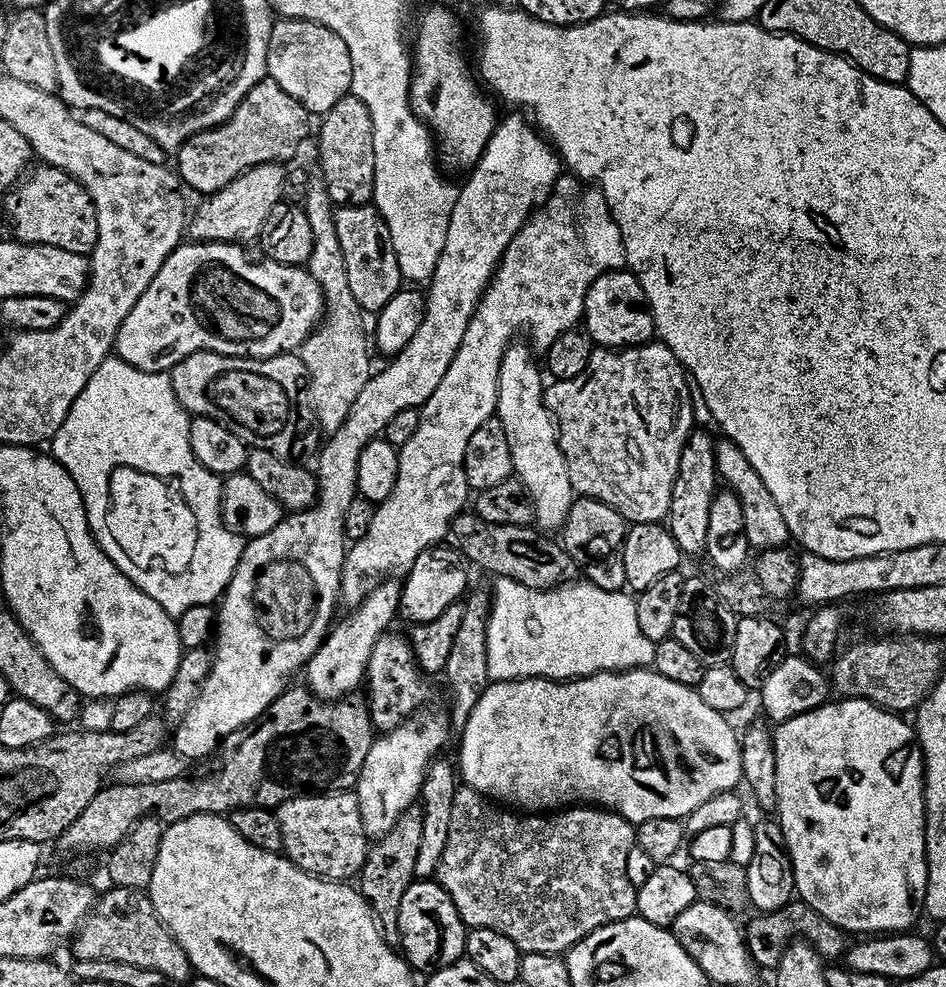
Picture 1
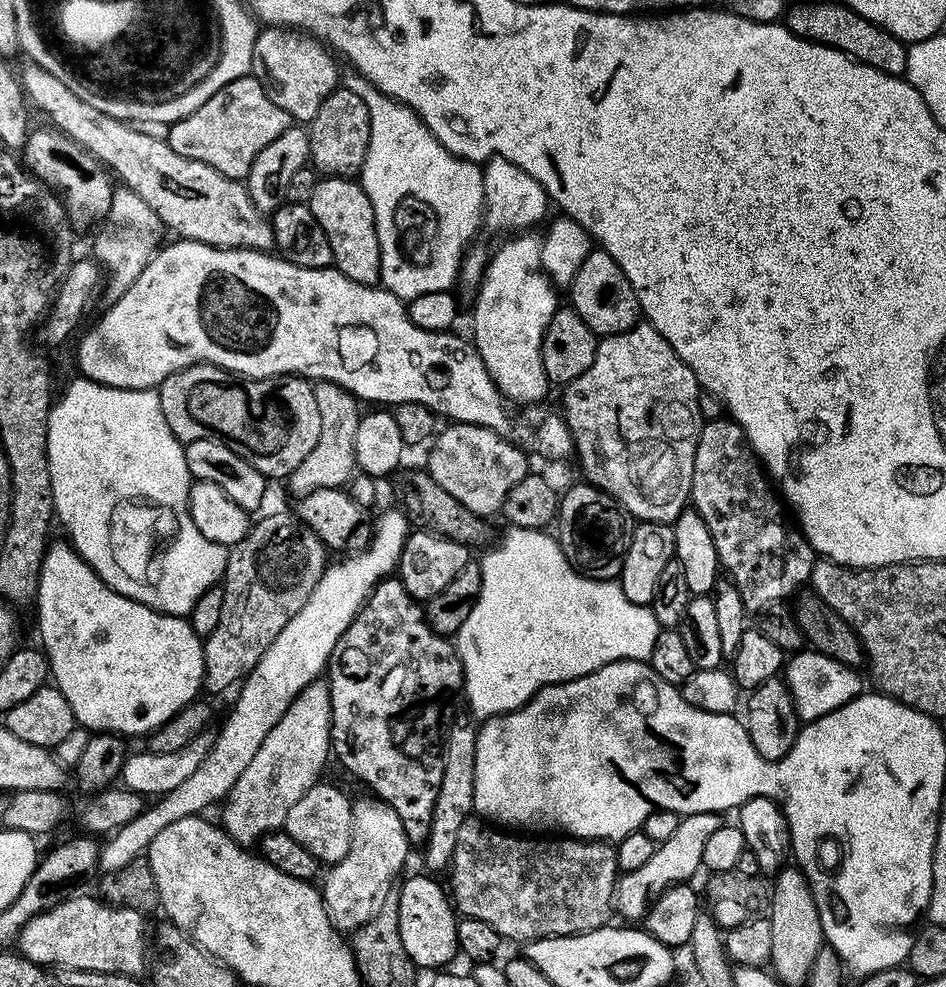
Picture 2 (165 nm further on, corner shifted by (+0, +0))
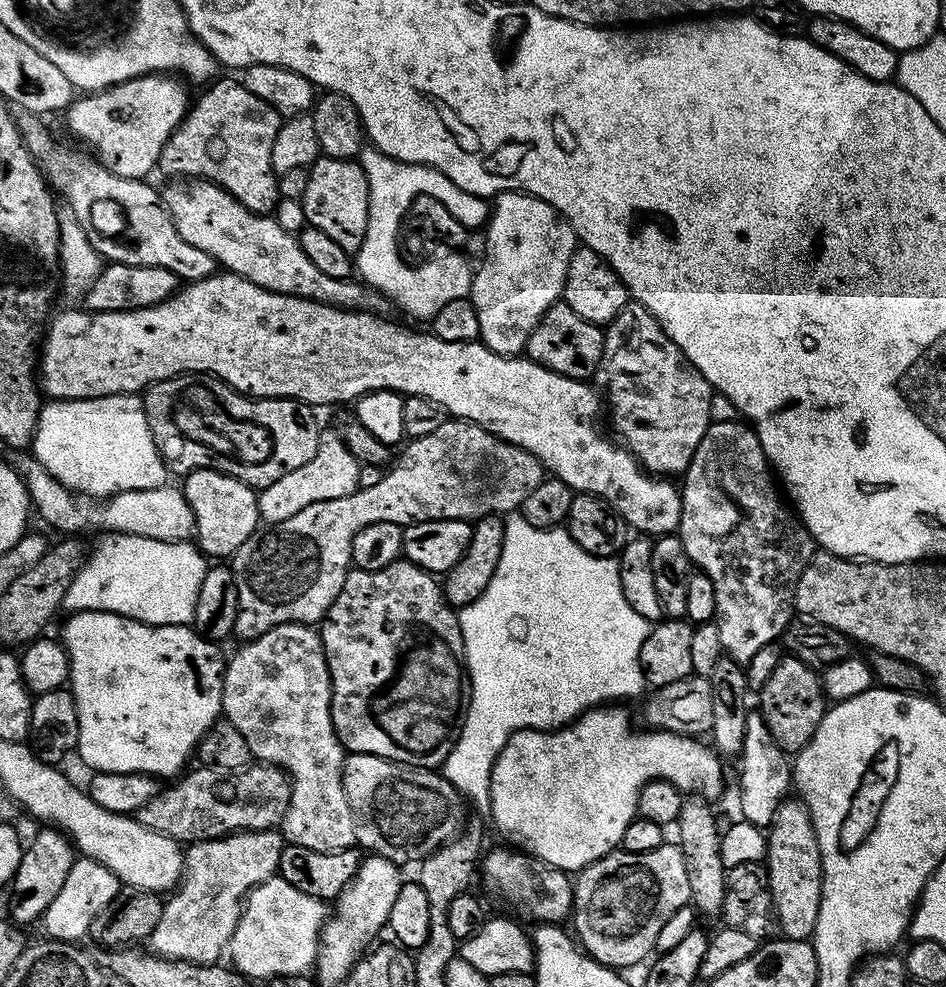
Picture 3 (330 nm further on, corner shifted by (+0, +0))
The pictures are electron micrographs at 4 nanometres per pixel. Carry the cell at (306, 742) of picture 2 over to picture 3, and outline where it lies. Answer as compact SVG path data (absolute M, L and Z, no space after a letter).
M269 830L232 832L221 840L199 840L196 844L187 845L182 879L175 891L164 900L162 918L158 918L158 926L154 926L150 937L151 951L168 960L189 960L191 964L206 965L217 963L221 959L220 955L223 952L225 955L226 949L231 945L232 935L240 921L242 905L248 893L277 875L285 843L279 831Z

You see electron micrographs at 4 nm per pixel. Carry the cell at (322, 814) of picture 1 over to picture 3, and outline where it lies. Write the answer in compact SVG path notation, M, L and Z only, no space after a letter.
M279 624L239 646L224 665L222 716L246 738L257 761L288 773L292 793L282 825L285 841L323 852L353 847L358 825L342 790L346 749L332 725L332 683L319 631L311 624Z

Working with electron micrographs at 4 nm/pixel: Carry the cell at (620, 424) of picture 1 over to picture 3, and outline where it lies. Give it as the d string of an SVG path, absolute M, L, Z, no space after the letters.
M635 302L625 304L624 309L607 325L604 333L602 362L594 377L595 383L608 391L606 408L612 411L612 424L620 431L619 439L629 452L635 456L640 467L661 478L676 478L687 472L688 463L702 442L709 424L713 423L712 396L714 389L706 382L704 375L674 346L674 342L658 326L658 322L646 310Z

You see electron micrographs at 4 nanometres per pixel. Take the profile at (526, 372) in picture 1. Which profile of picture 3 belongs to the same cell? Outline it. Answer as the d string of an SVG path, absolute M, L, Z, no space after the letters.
M502 192L495 197L494 203L490 208L490 215L486 221L487 228L488 233L485 234L484 240L488 245L484 248L484 261L481 262L480 268L478 264L478 267L475 269L472 278L472 291L470 293L471 302L478 310L479 343L486 345L490 350L494 350L503 356L520 356L527 349L530 334L534 330L534 326L538 326L542 314L546 314L546 310L550 310L550 306L554 306L564 295L566 270L570 266L572 253L578 247L576 232L568 225L568 219L561 216L558 210L554 210L554 206L550 206L550 202L542 202L542 198L532 196L529 192Z

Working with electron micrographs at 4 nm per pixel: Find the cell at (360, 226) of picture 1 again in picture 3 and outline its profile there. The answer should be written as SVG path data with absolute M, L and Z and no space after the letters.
M321 155L308 168L309 181L301 197L300 207L304 210L307 227L323 230L333 242L338 242L342 250L355 254L362 246L362 238L366 238L366 222L370 218L370 186L366 182L364 167L356 160L343 160Z

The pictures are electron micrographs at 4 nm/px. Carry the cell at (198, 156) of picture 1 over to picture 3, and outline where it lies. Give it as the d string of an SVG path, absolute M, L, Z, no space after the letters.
M239 79L219 80L209 83L197 100L195 97L187 116L162 146L159 171L172 176L168 178L208 180L225 188L251 212L271 213L281 200L278 174L272 169L272 151L282 117L258 94L250 94Z

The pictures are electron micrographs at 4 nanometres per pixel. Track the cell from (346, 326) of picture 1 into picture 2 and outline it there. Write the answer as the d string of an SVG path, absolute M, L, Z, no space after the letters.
M320 382L315 385L315 389L318 414L322 417L322 434L318 434L318 446L314 446L314 450L306 454L306 462L302 462L302 466L298 466L298 470L294 470L292 475L287 477L286 484L289 484L296 494L327 488L344 488L357 471L354 434L358 434L361 405L355 396L351 396L345 388L337 384Z

